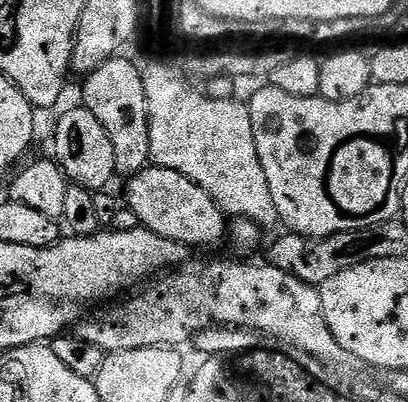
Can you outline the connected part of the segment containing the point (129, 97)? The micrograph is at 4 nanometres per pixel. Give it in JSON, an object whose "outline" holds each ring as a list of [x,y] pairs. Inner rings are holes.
{"outline":[[[116,56],[108,58],[106,62],[102,62],[98,70],[93,70],[84,79],[85,82],[85,102],[84,109],[91,112],[91,116],[95,116],[95,120],[99,120],[99,124],[103,124],[103,128],[107,132],[107,136],[111,136],[111,148],[115,152],[115,168],[117,174],[122,179],[128,180],[134,174],[144,170],[151,162],[151,132],[149,131],[149,105],[147,104],[147,96],[144,92],[144,80],[142,71],[133,63],[127,60],[119,59]]]}

